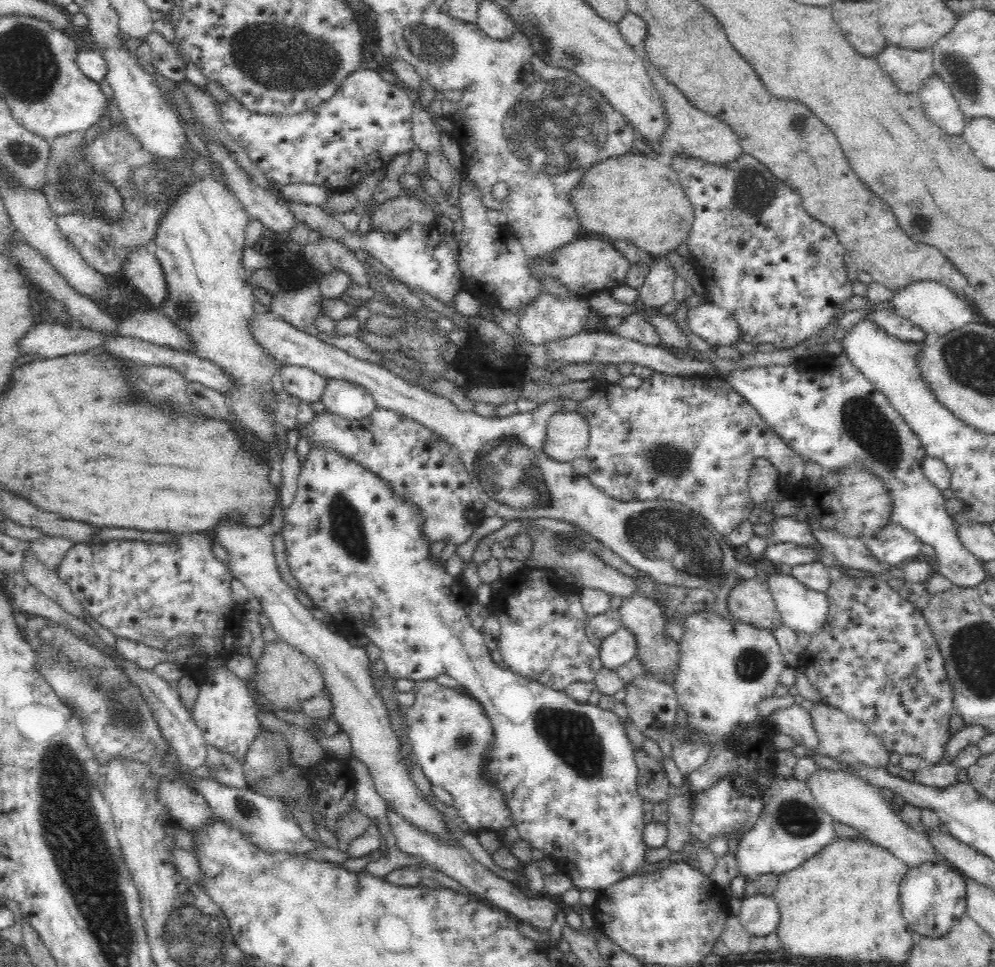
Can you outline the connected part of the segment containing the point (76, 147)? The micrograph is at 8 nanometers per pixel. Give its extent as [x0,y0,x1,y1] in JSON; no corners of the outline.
[42,132,125,223]

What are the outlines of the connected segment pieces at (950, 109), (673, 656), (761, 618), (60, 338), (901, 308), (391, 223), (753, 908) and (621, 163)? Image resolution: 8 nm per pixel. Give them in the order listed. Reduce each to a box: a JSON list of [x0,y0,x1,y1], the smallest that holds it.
[[917,76,967,135],[618,594,680,680],[726,579,784,629],[18,322,107,359],[888,280,974,338],[369,195,436,233],[738,893,780,937],[570,153,694,256]]

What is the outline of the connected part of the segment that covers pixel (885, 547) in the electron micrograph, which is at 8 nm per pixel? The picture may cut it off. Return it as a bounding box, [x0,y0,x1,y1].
[860,523,921,567]

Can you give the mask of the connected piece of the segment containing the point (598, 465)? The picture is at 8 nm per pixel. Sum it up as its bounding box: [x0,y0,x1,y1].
[576,371,805,537]

